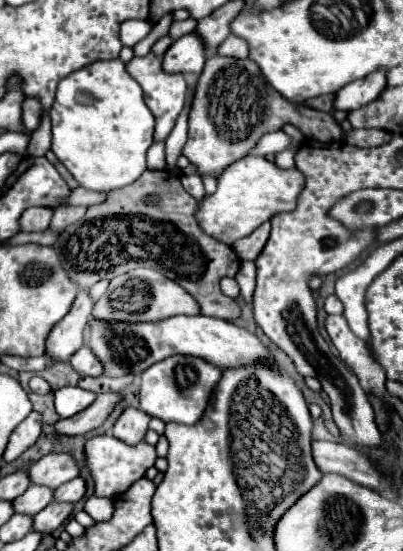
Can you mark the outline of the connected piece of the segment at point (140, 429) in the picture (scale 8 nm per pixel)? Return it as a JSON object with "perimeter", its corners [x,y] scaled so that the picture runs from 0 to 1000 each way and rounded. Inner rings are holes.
{"perimeter":[[[310,742],[305,753],[290,760],[285,775],[280,775],[280,793],[300,797],[315,808],[340,808],[345,800],[355,800],[360,786],[365,786],[365,771],[370,771],[370,753],[360,753],[345,742]]]}

